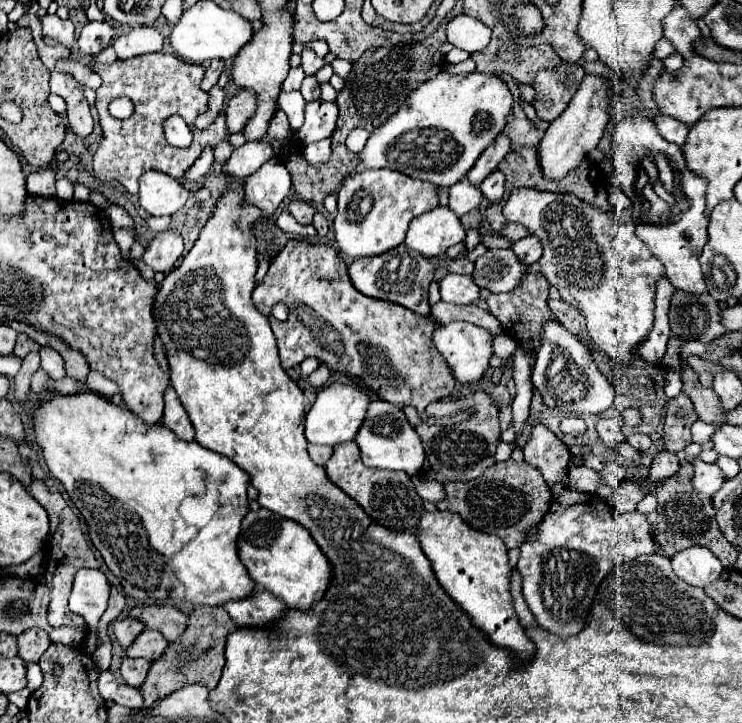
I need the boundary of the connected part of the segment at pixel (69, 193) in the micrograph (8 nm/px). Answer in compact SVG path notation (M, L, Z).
M59 178L57 180L57 198L61 200L71 200L73 198L73 184L69 178Z

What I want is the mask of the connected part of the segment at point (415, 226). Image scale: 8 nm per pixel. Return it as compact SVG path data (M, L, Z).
M437 206L409 224L405 244L425 258L433 258L445 254L447 248L461 240L465 240L465 230L455 212L447 206Z

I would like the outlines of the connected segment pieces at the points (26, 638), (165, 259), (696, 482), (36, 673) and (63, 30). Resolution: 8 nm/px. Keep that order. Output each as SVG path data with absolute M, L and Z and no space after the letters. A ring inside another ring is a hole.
M33 628L33 630L27 630L25 634L17 636L17 642L19 642L19 658L23 662L39 662L41 654L49 648L51 640L47 636L45 630L41 628Z
M171 230L157 232L155 238L145 246L145 252L141 258L155 272L169 272L181 256L181 246L183 246L183 238L179 234L175 234Z
M695 460L695 476L693 476L693 488L701 494L713 496L721 484L725 482L725 476L721 474L717 464L705 464L701 460Z
M27 664L27 680L29 680L27 688L29 688L31 692L37 690L37 688L41 686L43 676L41 676L41 668L39 668L39 664Z
M45 14L41 18L41 24L43 24L43 40L45 40L45 44L49 44L49 46L63 44L69 50L73 48L73 44L75 44L73 30L75 28L73 28L71 20L61 20L55 14Z

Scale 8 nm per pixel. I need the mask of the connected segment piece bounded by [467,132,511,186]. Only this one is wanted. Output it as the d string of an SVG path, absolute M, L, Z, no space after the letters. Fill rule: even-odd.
M501 132L497 136L497 142L493 142L493 146L487 146L485 154L481 154L481 158L475 162L473 170L469 170L467 180L471 184L479 186L485 176L489 176L493 170L497 170L499 162L505 158L505 154L509 150L511 150L511 138L507 136L507 132Z

